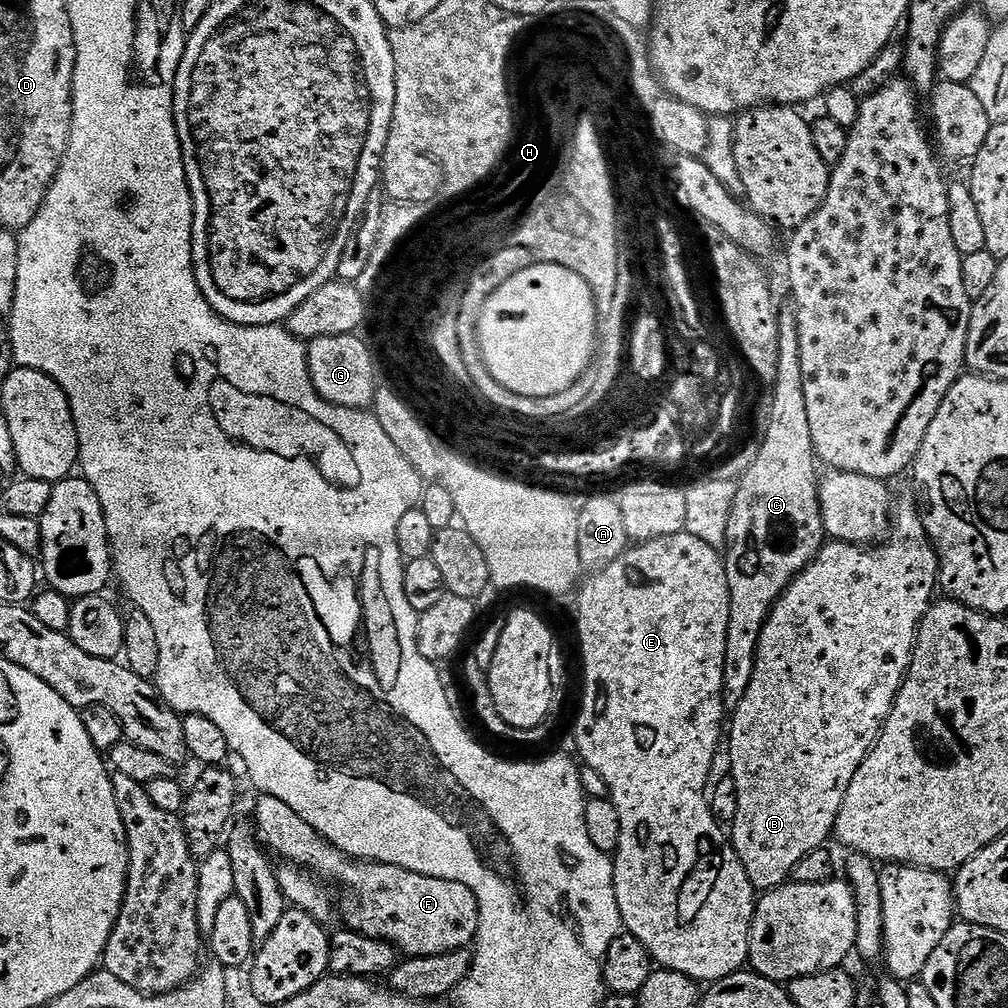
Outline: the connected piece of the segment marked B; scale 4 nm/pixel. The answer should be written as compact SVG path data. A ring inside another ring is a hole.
M908 500L902 501L901 504L899 501L891 513L890 531L883 542L877 543L871 550L859 544L825 543L816 559L784 589L784 593L772 608L760 632L760 645L756 647L752 681L742 702L731 713L730 735L726 740L726 752L728 748L728 756L732 759L730 775L737 784L738 798L737 816L730 823L730 839L732 848L738 854L753 888L757 890L779 888L791 877L794 866L798 866L798 862L802 862L802 858L810 854L810 850L818 850L829 843L828 836L830 840L836 827L840 807L846 798L846 790L850 782L854 782L858 766L862 766L869 750L876 745L880 731L883 730L886 718L896 701L896 695L900 693L904 675L912 664L912 651L916 648L916 631L920 628L920 619L933 603L932 591L937 591L939 574L940 560L936 557L936 547L924 529L921 509L917 505L915 508Z

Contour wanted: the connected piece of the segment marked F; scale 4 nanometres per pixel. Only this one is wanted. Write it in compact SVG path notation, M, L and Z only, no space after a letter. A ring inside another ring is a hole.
M260 794L255 798L254 826L261 841L273 853L276 851L278 855L284 856L280 858L287 863L307 868L333 885L336 883L348 888L348 897L344 900L344 920L351 931L390 942L408 958L453 952L458 948L468 948L475 941L476 932L480 929L480 907L474 894L466 886L458 882L446 882L442 878L430 878L426 874L414 874L410 870L402 870L402 866L377 864L375 860L354 860L325 840L322 834L318 834L318 830L314 830L314 826L310 826L306 818L298 818L298 814L294 814L294 810L290 810L290 806L282 802L282 798L274 794Z

